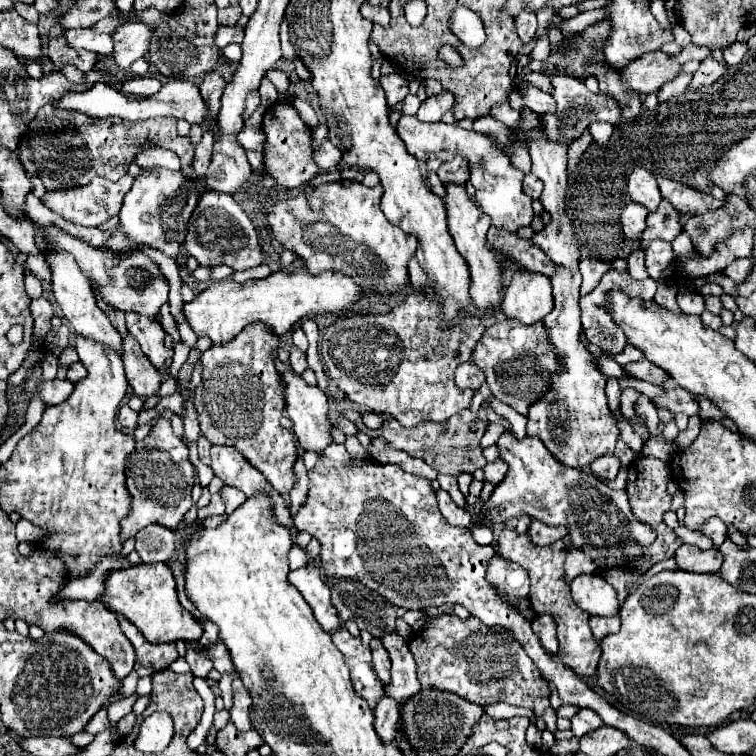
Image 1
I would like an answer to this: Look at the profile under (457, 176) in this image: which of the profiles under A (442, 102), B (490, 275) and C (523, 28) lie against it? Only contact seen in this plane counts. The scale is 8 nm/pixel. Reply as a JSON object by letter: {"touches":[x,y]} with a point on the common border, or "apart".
{"A":"apart","B":{"touches":[461,186]},"C":"apart"}

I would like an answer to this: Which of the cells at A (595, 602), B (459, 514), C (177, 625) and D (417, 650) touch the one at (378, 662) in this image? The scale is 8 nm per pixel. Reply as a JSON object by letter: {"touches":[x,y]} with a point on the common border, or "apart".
{"A":"apart","B":"apart","C":"apart","D":"apart"}

